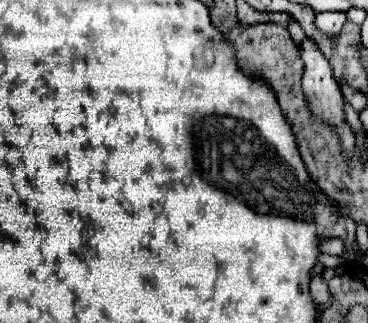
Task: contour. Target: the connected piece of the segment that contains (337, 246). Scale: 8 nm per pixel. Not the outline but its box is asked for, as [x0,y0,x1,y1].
[319,238,345,256]

